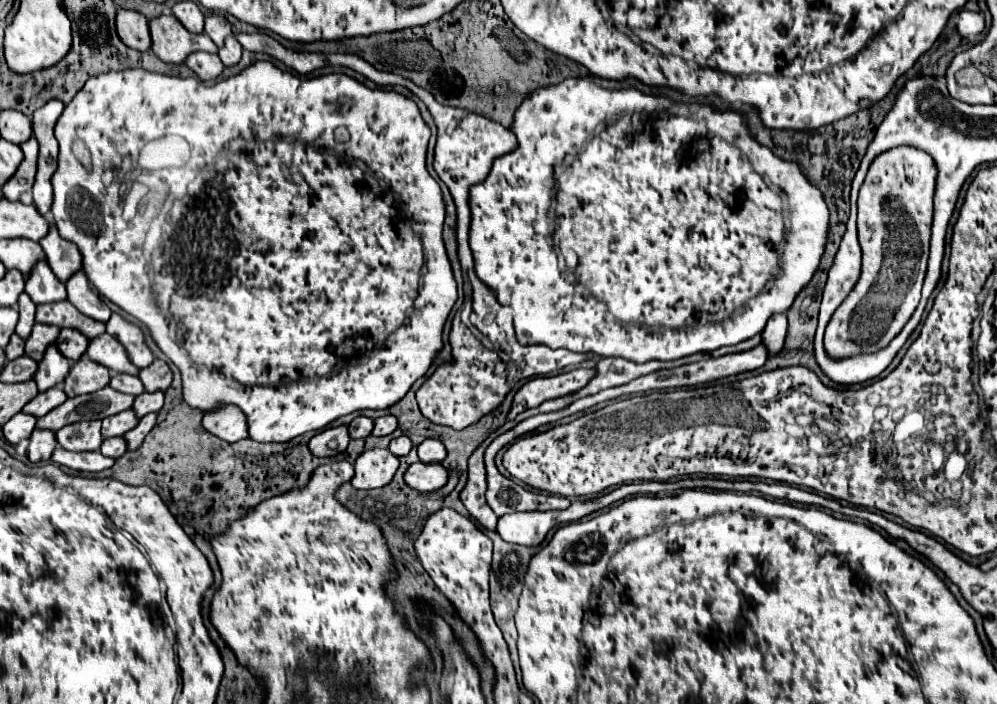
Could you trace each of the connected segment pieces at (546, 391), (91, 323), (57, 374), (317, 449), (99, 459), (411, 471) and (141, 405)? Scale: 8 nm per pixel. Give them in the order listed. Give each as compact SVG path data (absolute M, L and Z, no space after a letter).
M578 368L572 372L564 372L564 374L556 374L556 376L540 376L540 378L526 382L514 394L512 408L508 412L508 420L514 420L516 414L520 414L526 408L540 406L544 400L550 400L556 396L566 396L572 390L580 390L580 386L584 386L584 382L588 382L588 378L592 378L592 370Z
M68 298L50 304L38 304L36 320L42 324L56 324L58 328L76 328L88 338L104 334L106 330L104 322L98 322L82 314L80 310L76 310L76 306L72 306L72 302L68 302Z
M50 344L42 360L38 362L38 370L34 374L38 390L44 392L52 386L58 386L64 380L64 376L68 374L68 370L70 370L70 360L64 354L60 354L56 344Z
M334 426L334 428L326 428L322 432L318 432L310 442L308 448L312 450L312 454L316 456L334 456L342 450L346 450L350 442L350 434L348 434L348 426Z
M58 446L52 454L52 462L64 464L64 466L68 466L72 470L80 470L80 472L100 472L104 468L110 468L116 460L104 456L100 450L70 452L70 450L64 450L62 446Z
M416 462L406 470L404 480L410 488L414 488L418 492L430 492L430 490L438 490L446 484L448 472L442 464Z
M156 390L156 392L144 392L144 394L138 394L136 400L134 400L134 410L136 414L142 418L144 414L148 412L158 412L164 404L164 392L162 390Z

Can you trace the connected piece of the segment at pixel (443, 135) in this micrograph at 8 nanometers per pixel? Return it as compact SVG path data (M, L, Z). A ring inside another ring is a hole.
M338 54L338 64L340 66L348 66L352 70L356 70L358 74L362 74L364 78L372 80L378 86L404 86L408 88L412 94L416 94L426 108L430 110L436 126L438 126L438 142L436 142L436 150L434 150L434 170L440 176L440 180L450 188L450 194L454 198L458 216L456 216L456 242L458 247L458 257L463 272L468 272L468 268L472 268L470 260L472 251L468 240L468 226L470 226L470 208L468 208L468 188L476 182L484 182L484 178L488 176L488 170L492 166L492 158L498 158L500 154L506 154L508 150L516 148L516 138L512 138L512 132L504 126L500 126L498 122L492 122L480 114L462 110L462 108L452 108L452 106L442 106L434 100L434 96L416 86L414 82L398 76L398 74L390 74L390 72L378 72L374 66L370 66L366 60L362 60L360 56L354 54Z

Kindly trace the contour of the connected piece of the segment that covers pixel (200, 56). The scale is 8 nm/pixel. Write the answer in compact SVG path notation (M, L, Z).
M194 52L186 58L186 66L198 74L200 80L216 80L222 74L224 64L220 62L218 54L210 52Z

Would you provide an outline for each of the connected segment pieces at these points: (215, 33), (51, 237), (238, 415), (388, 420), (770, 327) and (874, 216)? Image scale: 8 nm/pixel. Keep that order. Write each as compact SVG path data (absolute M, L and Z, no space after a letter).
M212 14L206 18L204 32L214 40L216 46L224 46L224 40L232 34L232 28L230 28L230 22L222 14Z
M54 222L50 224L48 236L44 236L40 240L40 246L42 246L44 254L46 254L48 266L54 270L54 274L62 282L66 282L76 270L82 268L82 256L80 256L78 248L72 242L60 238Z
M230 404L218 406L216 410L208 410L202 418L202 426L210 434L214 434L226 442L238 442L248 436L246 418L244 418L242 410L238 406L230 406Z
M390 414L388 416L380 416L374 422L372 434L374 436L386 436L386 434L392 434L396 430L396 426L398 426L398 420L394 416L390 416Z
M780 314L776 318L770 318L766 328L762 330L762 344L768 350L768 356L776 356L784 348L784 338L786 338L786 316Z
M890 148L870 164L858 196L858 238L864 250L864 270L856 290L826 328L824 348L832 360L884 350L918 308L930 250L934 190L936 162L920 148Z

